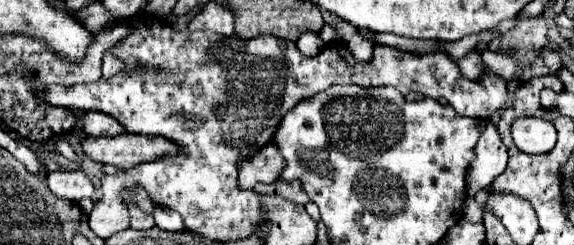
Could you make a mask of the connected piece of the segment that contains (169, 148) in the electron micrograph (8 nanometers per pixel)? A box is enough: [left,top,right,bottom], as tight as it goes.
[83,134,179,168]

